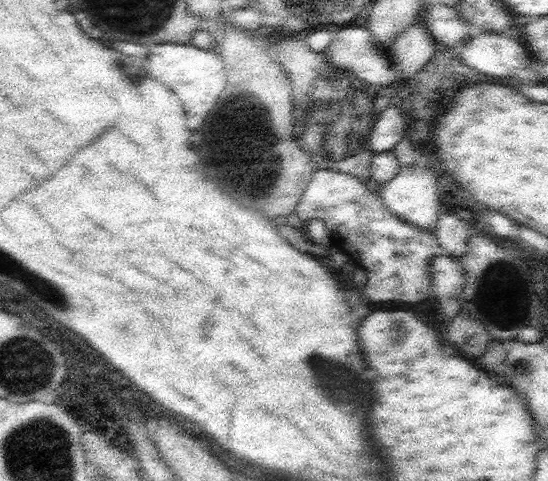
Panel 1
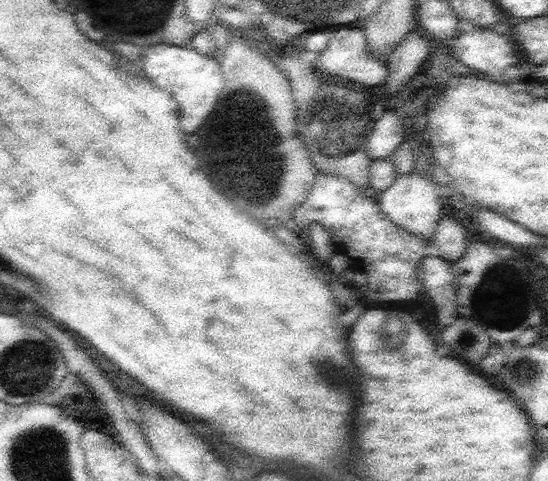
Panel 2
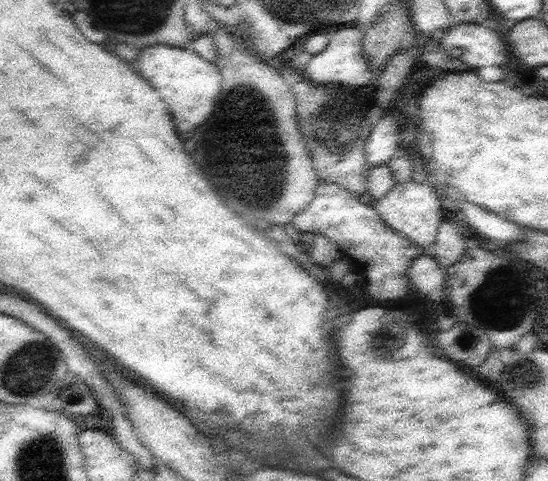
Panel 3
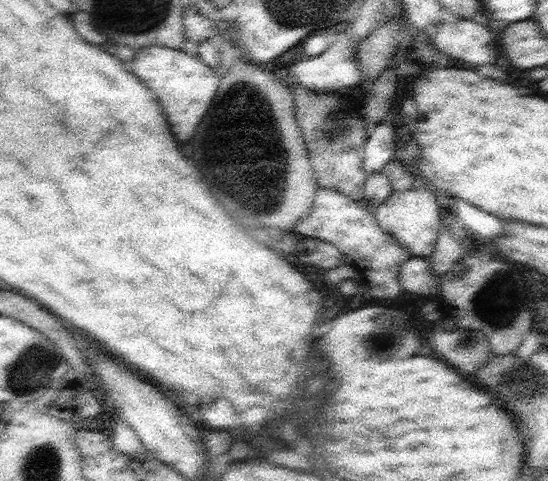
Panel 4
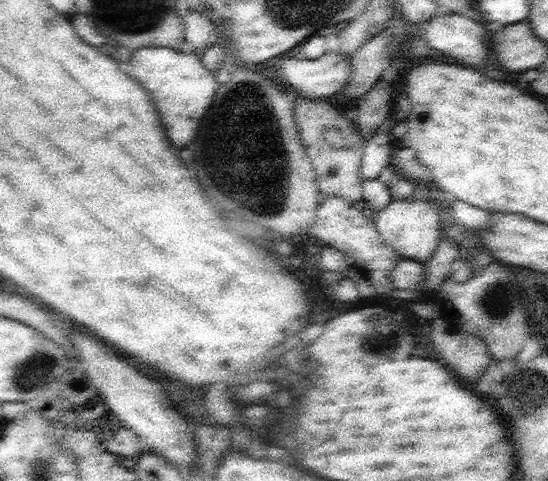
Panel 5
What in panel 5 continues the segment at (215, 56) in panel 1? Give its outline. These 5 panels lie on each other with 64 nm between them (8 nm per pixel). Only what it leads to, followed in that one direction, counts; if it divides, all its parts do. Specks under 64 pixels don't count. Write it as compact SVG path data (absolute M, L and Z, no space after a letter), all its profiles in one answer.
M141 48L131 56L127 70L147 92L151 92L171 146L177 150L187 146L193 140L205 112L211 108L211 100L219 88L215 74L207 70L201 64L201 58L197 58L191 50L175 52L171 48Z

